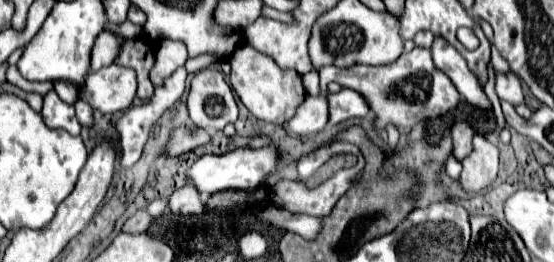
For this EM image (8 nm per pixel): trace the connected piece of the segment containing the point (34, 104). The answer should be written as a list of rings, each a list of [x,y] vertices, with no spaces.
[[[21,90],[19,98],[27,100],[27,102],[29,102],[29,106],[31,106],[35,112],[41,112],[41,108],[43,108],[43,96],[41,96],[41,94],[35,94],[35,92],[25,92],[25,90]]]

